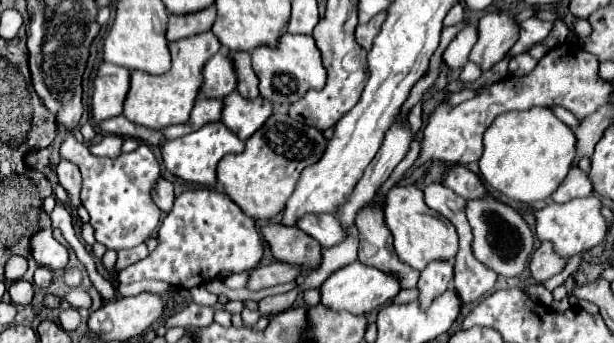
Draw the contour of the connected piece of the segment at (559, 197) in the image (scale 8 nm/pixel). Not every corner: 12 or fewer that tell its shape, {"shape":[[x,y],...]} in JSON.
{"shape":[[573,167],[547,201],[567,203],[593,193],[589,177]]}

